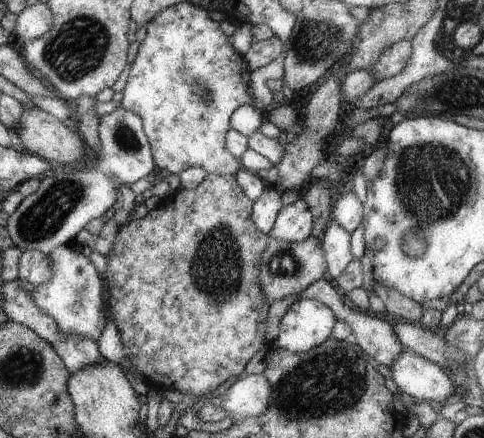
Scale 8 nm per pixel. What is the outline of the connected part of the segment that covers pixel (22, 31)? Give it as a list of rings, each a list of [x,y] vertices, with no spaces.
[[[48,4],[27,6],[17,15],[17,27],[12,34],[24,42],[38,40],[53,29],[54,15]]]

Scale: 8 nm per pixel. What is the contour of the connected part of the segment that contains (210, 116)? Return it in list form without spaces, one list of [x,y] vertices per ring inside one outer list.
[[[180,2],[162,10],[145,28],[146,38],[139,44],[137,56],[131,65],[121,105],[126,110],[136,112],[142,119],[158,171],[170,176],[199,167],[208,173],[236,175],[240,160],[226,150],[226,136],[231,128],[230,118],[234,110],[242,104],[251,105],[254,100],[248,94],[250,70],[246,60],[230,46],[228,36],[218,28],[218,22],[210,18],[210,12],[190,2]]]

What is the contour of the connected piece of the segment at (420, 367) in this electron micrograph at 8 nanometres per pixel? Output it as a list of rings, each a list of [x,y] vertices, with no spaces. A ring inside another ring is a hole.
[[[405,350],[392,364],[392,380],[400,392],[428,403],[446,403],[460,392],[454,387],[452,376],[438,365]]]

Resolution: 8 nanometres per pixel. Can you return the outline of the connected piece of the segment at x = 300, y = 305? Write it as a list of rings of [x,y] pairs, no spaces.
[[[298,298],[282,316],[278,338],[273,346],[293,354],[309,352],[328,340],[334,316],[325,303]]]

